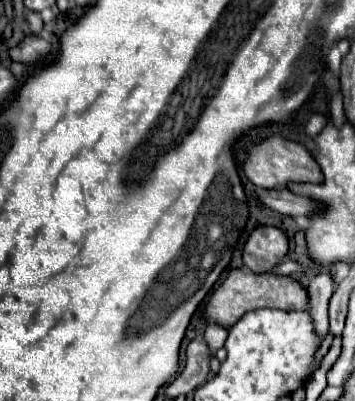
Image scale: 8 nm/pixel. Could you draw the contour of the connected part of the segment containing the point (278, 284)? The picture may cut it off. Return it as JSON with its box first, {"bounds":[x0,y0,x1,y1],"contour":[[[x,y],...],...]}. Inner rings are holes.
{"bounds":[205,268,307,328],"contour":[[[237,268],[231,270],[229,276],[221,282],[221,286],[213,292],[211,300],[205,306],[205,320],[209,322],[219,322],[227,328],[231,328],[243,314],[251,312],[251,310],[259,310],[259,308],[279,308],[279,310],[295,310],[295,302],[297,302],[297,310],[307,310],[307,288],[293,280],[291,276],[281,276],[275,272],[267,272],[267,274],[255,274],[247,268]]]}

